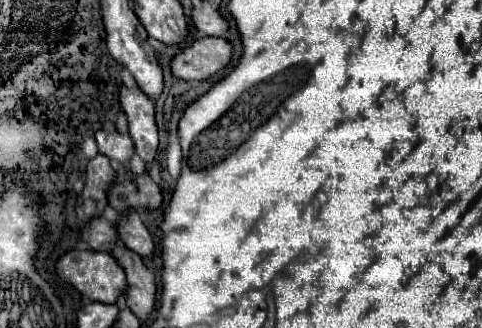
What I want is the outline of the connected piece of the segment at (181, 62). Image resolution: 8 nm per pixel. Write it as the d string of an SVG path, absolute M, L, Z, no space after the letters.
M202 37L180 51L172 61L172 73L180 79L208 79L226 69L232 45L222 37Z

